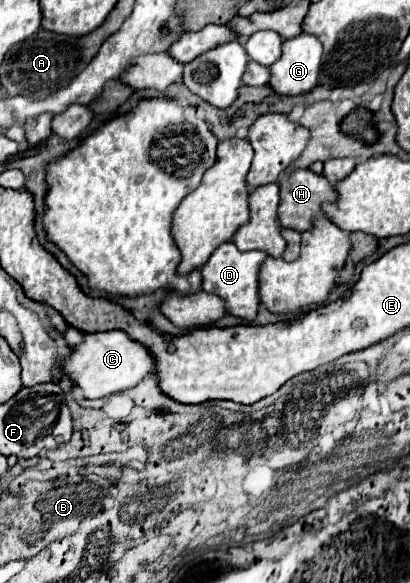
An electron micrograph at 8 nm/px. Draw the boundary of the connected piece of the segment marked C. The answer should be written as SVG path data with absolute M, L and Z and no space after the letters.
M113 329L85 335L85 341L77 345L65 359L63 369L75 381L75 385L85 391L87 399L103 399L125 389L133 389L147 375L155 373L155 359L143 343L133 341L121 329Z

